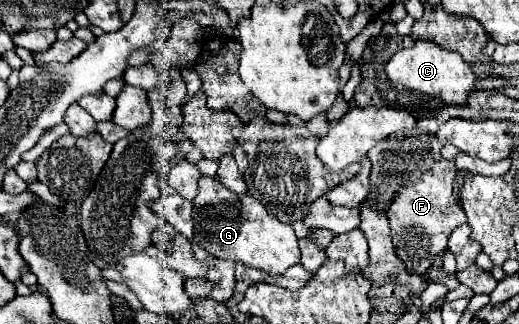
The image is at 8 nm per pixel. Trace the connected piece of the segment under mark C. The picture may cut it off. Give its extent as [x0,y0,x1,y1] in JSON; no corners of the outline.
[387,40,475,106]

